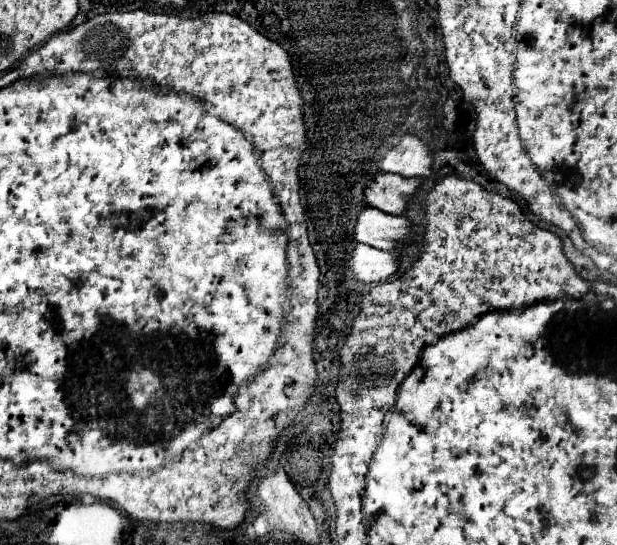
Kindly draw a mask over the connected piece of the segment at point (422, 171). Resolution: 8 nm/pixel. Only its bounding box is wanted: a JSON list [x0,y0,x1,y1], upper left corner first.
[379,136,431,178]

